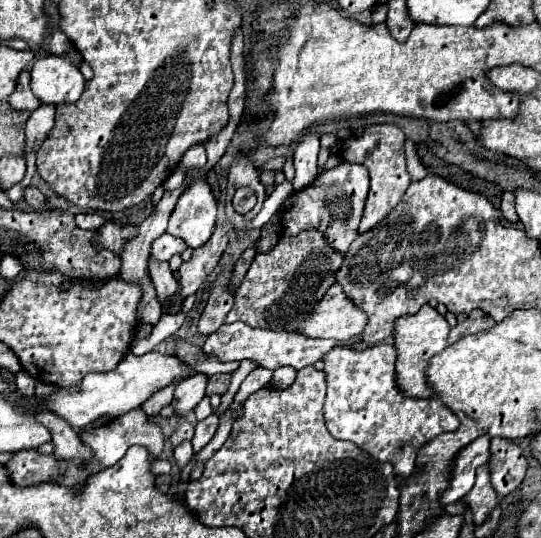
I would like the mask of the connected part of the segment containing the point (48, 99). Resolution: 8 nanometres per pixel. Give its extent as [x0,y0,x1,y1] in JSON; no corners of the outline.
[30,56,84,104]

